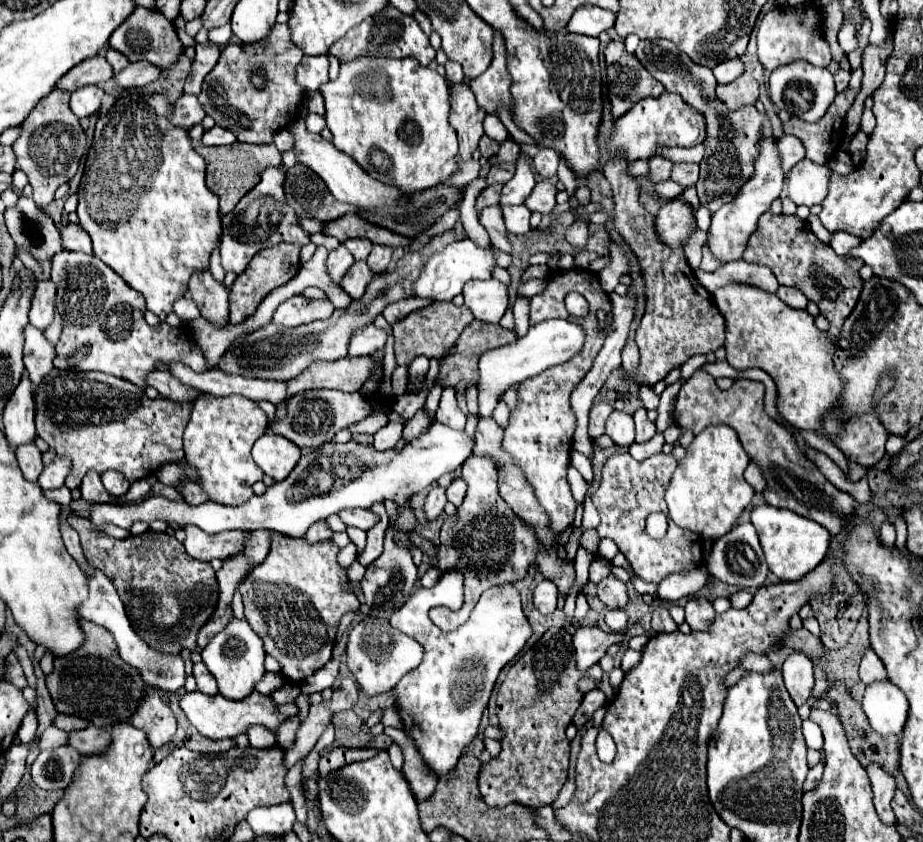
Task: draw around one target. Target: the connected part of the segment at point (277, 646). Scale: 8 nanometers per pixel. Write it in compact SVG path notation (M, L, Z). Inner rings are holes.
M273 535L271 553L267 559L257 565L241 585L241 595L245 603L245 619L251 629L263 639L267 655L275 657L281 663L281 673L291 683L301 683L305 677L321 669L329 659L335 647L335 635L339 629L339 621L345 613L359 611L359 599L353 591L345 591L341 587L343 579L347 579L347 569L337 563L339 547L335 543L325 541L317 545L309 545L303 539L291 539L283 535Z

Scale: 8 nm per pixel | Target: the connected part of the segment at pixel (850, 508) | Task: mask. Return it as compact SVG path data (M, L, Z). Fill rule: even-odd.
M697 369L691 375L691 379L683 383L677 395L673 419L677 425L687 427L695 435L701 433L705 427L715 425L715 421L733 427L749 457L755 459L765 473L767 479L767 487L763 491L765 501L773 507L785 507L801 517L817 521L833 537L839 535L847 527L849 517L855 515L855 499L849 493L839 491L835 485L831 485L821 475L817 465L811 459L807 459L805 453L797 447L793 435L785 427L775 423L771 417L767 417L767 413L763 411L763 395L765 395L763 383L747 379L739 379L733 383L729 391L721 391L707 371Z

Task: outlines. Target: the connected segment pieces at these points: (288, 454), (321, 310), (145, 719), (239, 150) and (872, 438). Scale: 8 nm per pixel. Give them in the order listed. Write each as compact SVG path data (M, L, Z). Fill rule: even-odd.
M267 431L253 445L253 459L275 481L283 481L299 461L299 447L285 437Z
M295 295L277 307L272 322L283 327L297 327L319 319L329 319L333 311L335 307L329 301L329 297L311 301L311 299L305 299L303 295Z
M151 687L145 689L145 695L131 717L131 723L139 729L145 729L147 739L153 749L169 743L175 733L175 717L173 711L161 701L159 693Z
M233 143L229 147L203 147L195 149L207 163L207 187L219 197L221 213L229 213L239 199L251 191L259 181L261 173L269 167L281 167L281 153L277 151L275 143L267 145L249 145L249 143Z
M865 415L849 421L841 437L835 439L835 445L859 465L871 467L885 455L887 435L889 433L875 415Z

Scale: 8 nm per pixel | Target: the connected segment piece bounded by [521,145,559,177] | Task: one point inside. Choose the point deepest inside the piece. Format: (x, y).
(545, 160)

